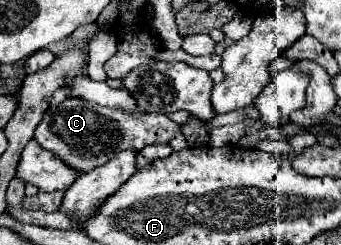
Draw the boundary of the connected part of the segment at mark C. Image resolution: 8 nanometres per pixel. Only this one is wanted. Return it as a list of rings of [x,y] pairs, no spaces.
[[[71,96],[65,102],[61,102],[59,106],[53,106],[53,108],[49,108],[49,112],[43,114],[43,120],[35,128],[33,138],[43,150],[51,150],[65,164],[69,164],[73,170],[77,170],[79,174],[85,174],[85,172],[101,166],[103,162],[109,162],[111,156],[115,156],[121,150],[137,150],[139,152],[147,144],[165,144],[175,134],[181,134],[181,124],[171,122],[167,116],[161,116],[161,114],[127,114],[123,110],[107,110],[107,108],[95,106],[93,102],[87,102],[83,98]]]

